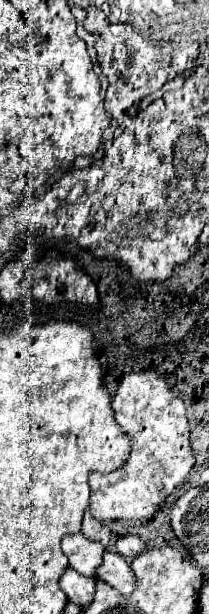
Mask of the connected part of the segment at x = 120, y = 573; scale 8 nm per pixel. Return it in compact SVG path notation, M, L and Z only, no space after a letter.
M116 551L104 553L102 565L96 569L96 577L110 583L112 587L118 587L118 591L122 591L124 595L130 595L130 591L134 591L136 587L136 579L128 561L122 559L122 555L118 555Z

